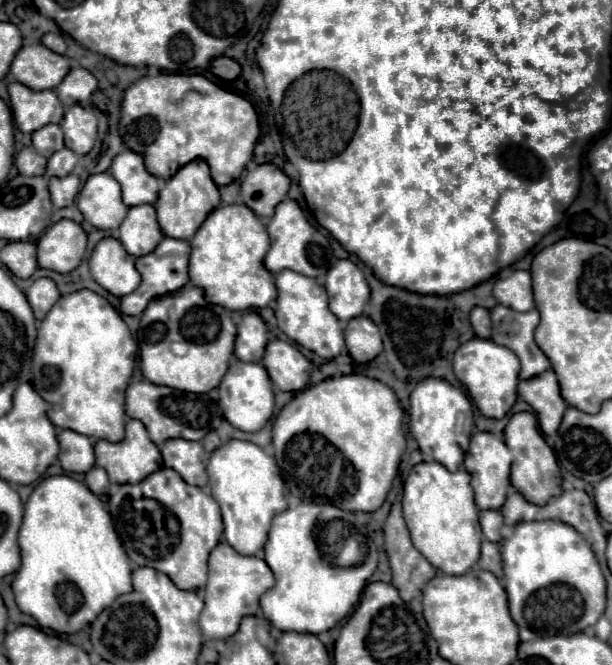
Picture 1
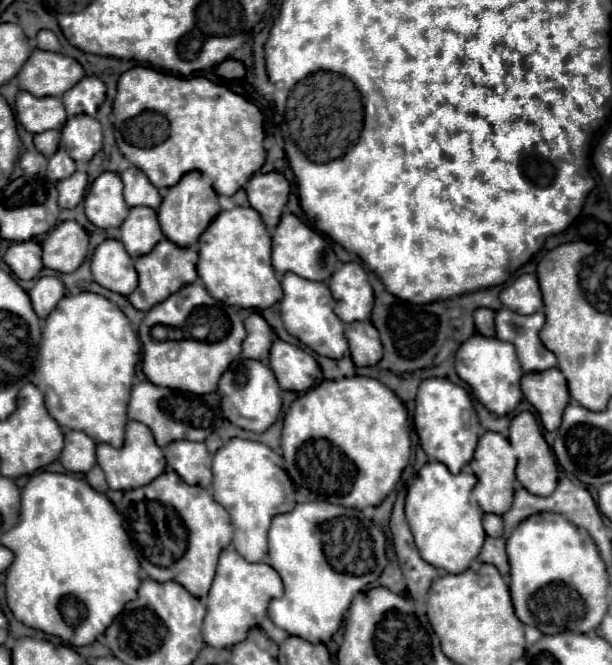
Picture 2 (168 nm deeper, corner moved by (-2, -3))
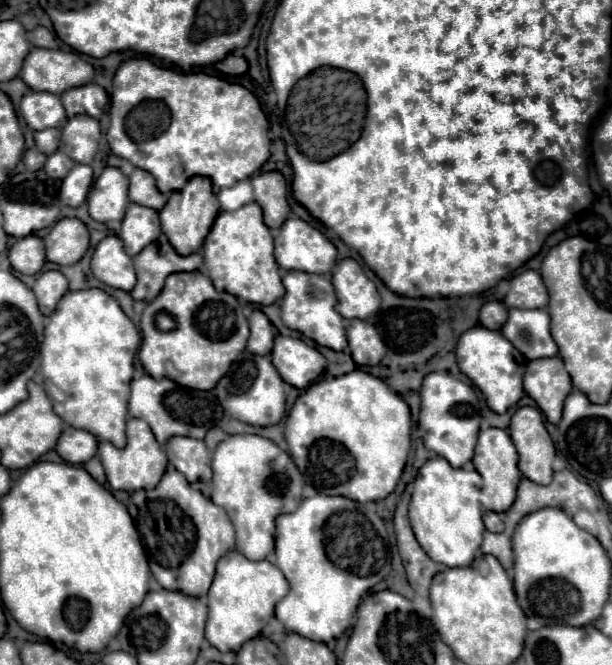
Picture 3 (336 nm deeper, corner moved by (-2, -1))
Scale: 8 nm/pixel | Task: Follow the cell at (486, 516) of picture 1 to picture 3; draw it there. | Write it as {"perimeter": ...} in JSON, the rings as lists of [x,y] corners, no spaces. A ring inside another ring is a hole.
{"perimeter":[[[484,512],[482,520],[486,524],[486,530],[490,530],[490,532],[502,532],[504,530],[504,524],[496,512]]]}

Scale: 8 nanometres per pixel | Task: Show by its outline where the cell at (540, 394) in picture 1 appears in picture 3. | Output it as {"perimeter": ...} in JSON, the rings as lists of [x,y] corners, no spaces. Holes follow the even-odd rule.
{"perimeter":[[[558,356],[532,360],[524,374],[524,390],[536,400],[550,424],[562,418],[562,404],[572,390],[572,380]]]}

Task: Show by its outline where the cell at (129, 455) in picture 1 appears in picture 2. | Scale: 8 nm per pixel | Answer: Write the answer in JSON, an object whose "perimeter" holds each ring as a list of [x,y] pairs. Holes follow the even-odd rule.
{"perimeter":[[[130,420],[128,426],[126,426],[126,442],[124,442],[124,446],[116,450],[110,444],[98,444],[96,446],[96,458],[98,458],[98,466],[104,470],[108,486],[112,490],[124,490],[124,492],[150,484],[166,468],[164,452],[154,442],[154,436],[150,434],[150,428],[144,426],[142,422],[134,422],[134,420]]]}

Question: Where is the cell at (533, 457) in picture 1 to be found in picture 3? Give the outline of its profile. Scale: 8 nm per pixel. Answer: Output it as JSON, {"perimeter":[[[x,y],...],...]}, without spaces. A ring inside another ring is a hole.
{"perimeter":[[[530,406],[518,408],[512,416],[508,432],[522,460],[518,462],[520,472],[536,484],[550,484],[554,472],[552,460],[556,456],[556,450],[544,428],[540,410]]]}

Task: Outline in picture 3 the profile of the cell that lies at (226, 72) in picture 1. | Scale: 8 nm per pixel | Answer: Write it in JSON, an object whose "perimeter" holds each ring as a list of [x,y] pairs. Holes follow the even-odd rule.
{"perimeter":[[[230,54],[230,56],[226,56],[226,60],[220,60],[216,64],[216,70],[222,72],[222,74],[228,74],[228,76],[240,76],[240,74],[246,74],[248,62],[242,56]]]}

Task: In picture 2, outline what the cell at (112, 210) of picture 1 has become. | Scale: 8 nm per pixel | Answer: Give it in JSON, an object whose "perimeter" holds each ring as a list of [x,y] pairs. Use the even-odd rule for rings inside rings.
{"perimeter":[[[104,172],[98,176],[86,198],[84,198],[84,212],[88,220],[98,228],[118,228],[130,208],[122,196],[122,180],[116,172]]]}

